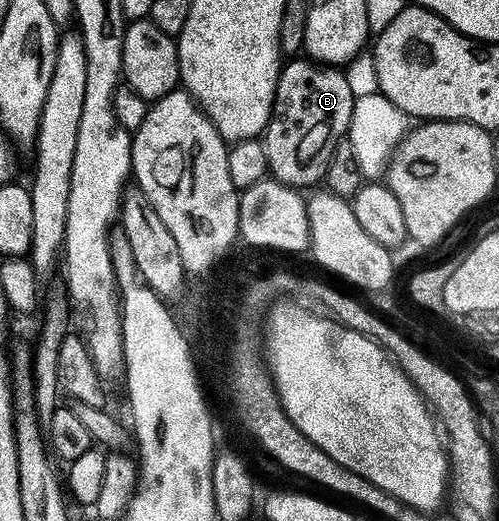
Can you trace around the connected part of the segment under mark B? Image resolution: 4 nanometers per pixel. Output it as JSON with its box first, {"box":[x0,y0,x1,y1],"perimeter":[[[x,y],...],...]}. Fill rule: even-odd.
{"box":[260,56,354,192],"perimeter":[[[298,56],[287,61],[278,72],[274,107],[260,138],[264,156],[268,156],[269,177],[275,178],[277,182],[283,182],[286,186],[292,186],[299,192],[305,191],[305,186],[321,183],[326,177],[339,142],[349,135],[354,100],[352,88],[348,88],[345,69],[327,66],[324,62],[316,62],[306,56]]]}

